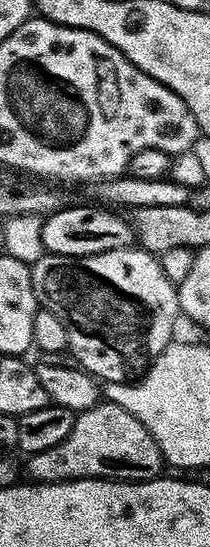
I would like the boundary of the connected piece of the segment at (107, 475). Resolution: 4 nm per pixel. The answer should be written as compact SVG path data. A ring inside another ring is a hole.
M110 402L94 404L89 410L78 413L73 422L73 430L69 430L69 438L57 442L57 446L52 446L49 450L27 456L25 462L26 475L28 472L31 475L28 477L40 484L62 484L68 480L154 480L162 473L159 471L165 468L163 455L153 434L149 434L149 430L145 430L142 422L129 414L129 410Z

